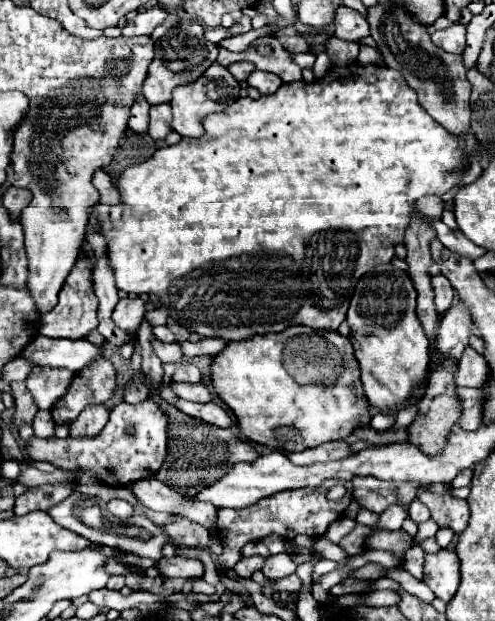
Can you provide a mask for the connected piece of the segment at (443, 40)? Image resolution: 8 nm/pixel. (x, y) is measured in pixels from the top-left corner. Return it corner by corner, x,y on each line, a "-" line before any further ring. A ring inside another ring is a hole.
455,23
447,29
435,31
433,35
433,43
441,49
445,49
447,53
463,53
465,51
465,25

